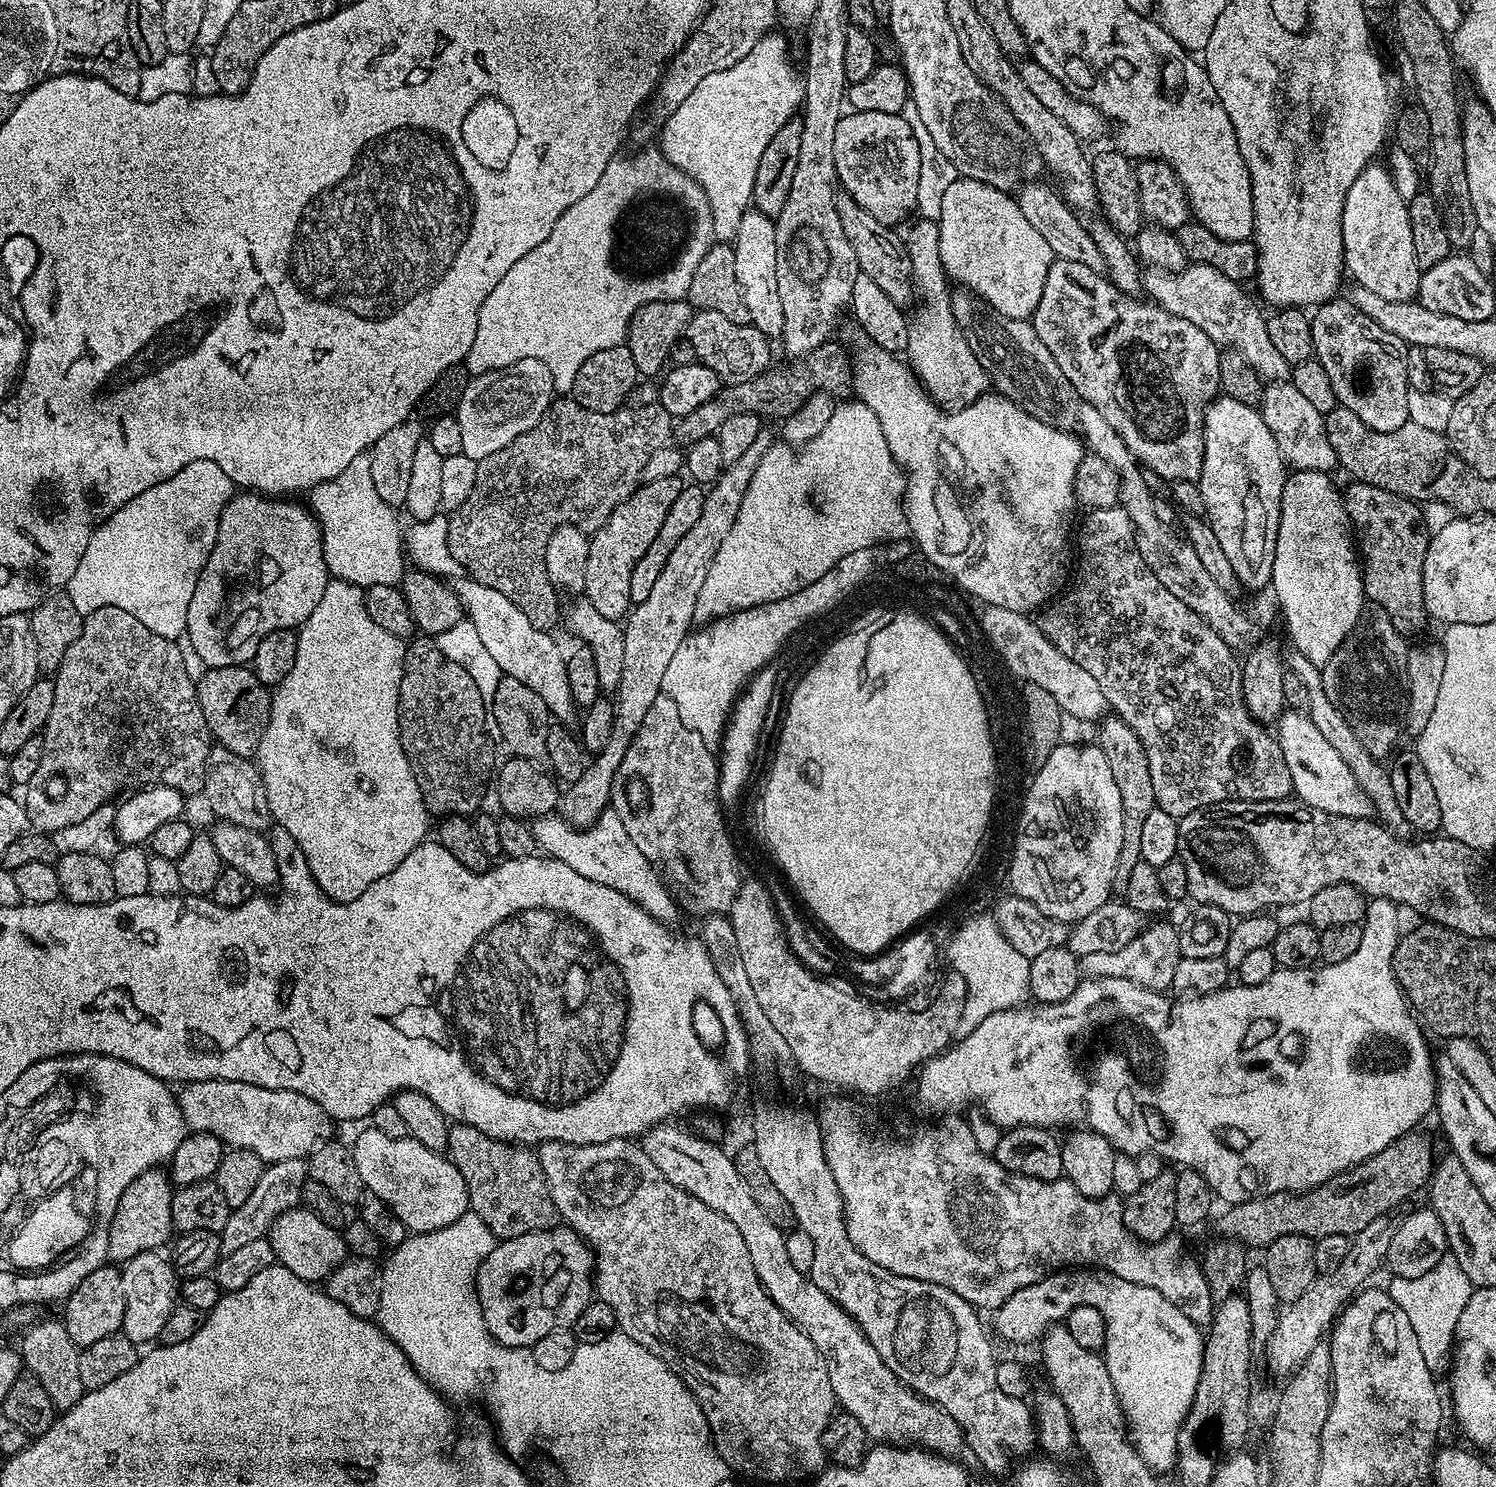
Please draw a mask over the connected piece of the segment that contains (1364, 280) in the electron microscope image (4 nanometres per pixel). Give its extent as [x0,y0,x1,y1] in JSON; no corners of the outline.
[1342,162,1422,300]

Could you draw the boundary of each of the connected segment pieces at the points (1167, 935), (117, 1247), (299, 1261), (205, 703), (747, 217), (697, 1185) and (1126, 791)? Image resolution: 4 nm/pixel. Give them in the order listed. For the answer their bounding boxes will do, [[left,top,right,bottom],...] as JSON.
[[1080,923,1181,993],[107,1169,174,1264],[266,1206,350,1282],[196,666,272,757],[732,210,782,338],[640,1124,969,1462],[1098,714,1156,894]]

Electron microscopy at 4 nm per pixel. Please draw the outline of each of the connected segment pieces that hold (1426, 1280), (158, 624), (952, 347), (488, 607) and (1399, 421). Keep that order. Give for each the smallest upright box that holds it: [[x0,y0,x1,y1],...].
[[1386,1258,1474,1366],[66,460,234,640],[906,219,993,410],[451,574,574,722],[1311,298,1408,432]]

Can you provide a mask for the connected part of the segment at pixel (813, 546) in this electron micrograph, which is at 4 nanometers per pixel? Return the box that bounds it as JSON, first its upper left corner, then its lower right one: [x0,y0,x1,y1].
[694,399,910,625]

